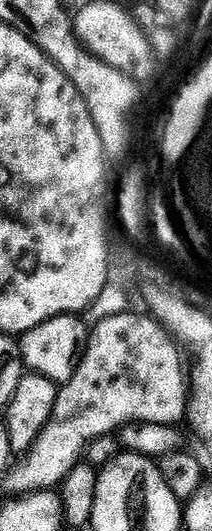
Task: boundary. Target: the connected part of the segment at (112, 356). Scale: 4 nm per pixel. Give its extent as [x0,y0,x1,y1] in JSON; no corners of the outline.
[22,310,188,490]

